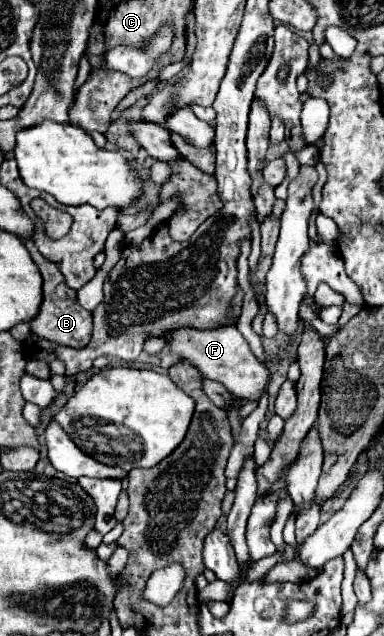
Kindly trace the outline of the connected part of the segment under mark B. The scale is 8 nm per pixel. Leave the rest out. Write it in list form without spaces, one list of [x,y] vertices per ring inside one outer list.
[[[25,242],[33,262],[37,264],[41,276],[43,276],[43,304],[41,304],[41,310],[37,314],[37,318],[31,322],[31,332],[39,334],[39,338],[47,338],[55,344],[61,344],[61,346],[71,346],[71,348],[85,348],[91,340],[91,312],[87,312],[85,308],[79,306],[77,302],[77,292],[71,290],[67,284],[65,284],[65,278],[63,274],[59,272],[59,268],[53,264],[53,262],[47,262],[47,258],[43,258],[35,246],[35,242]]]

